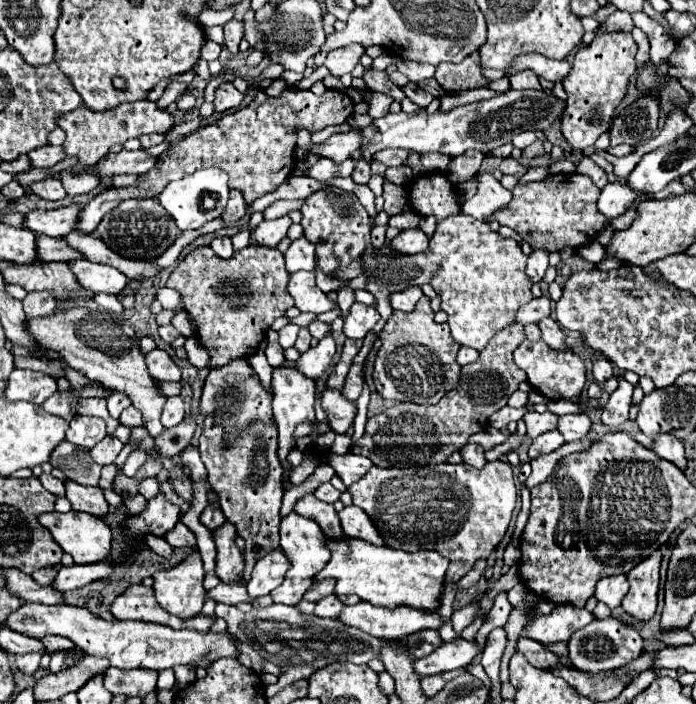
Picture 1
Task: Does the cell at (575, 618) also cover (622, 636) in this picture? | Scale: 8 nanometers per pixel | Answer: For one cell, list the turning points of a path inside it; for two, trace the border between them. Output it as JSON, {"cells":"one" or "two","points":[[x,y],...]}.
{"cells":"two","points":[[568,642],[576,631],[583,629],[597,618]]}

